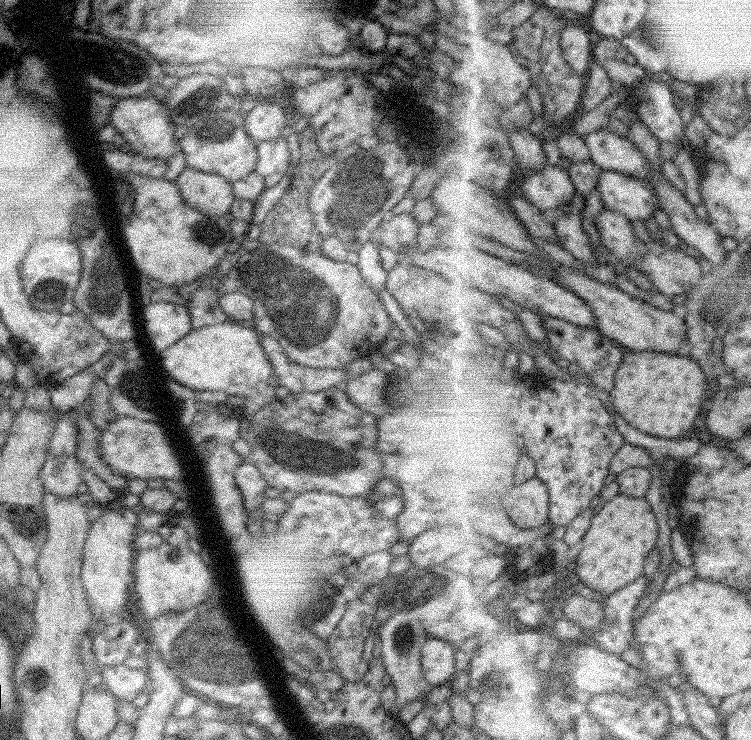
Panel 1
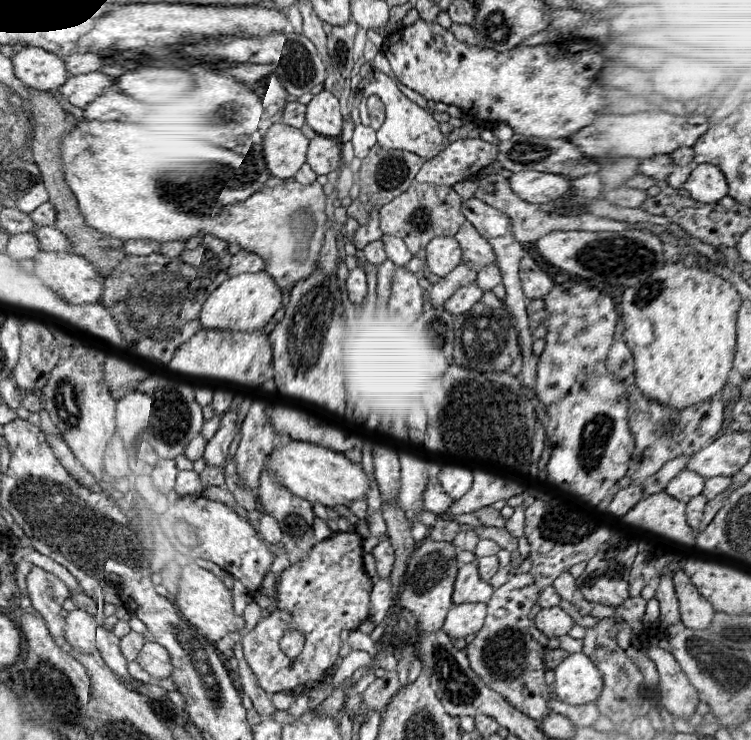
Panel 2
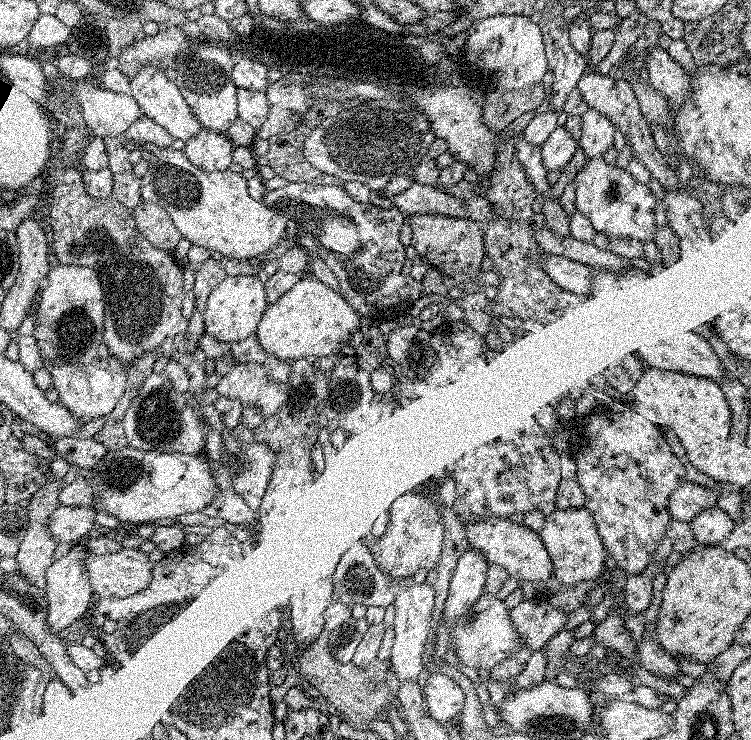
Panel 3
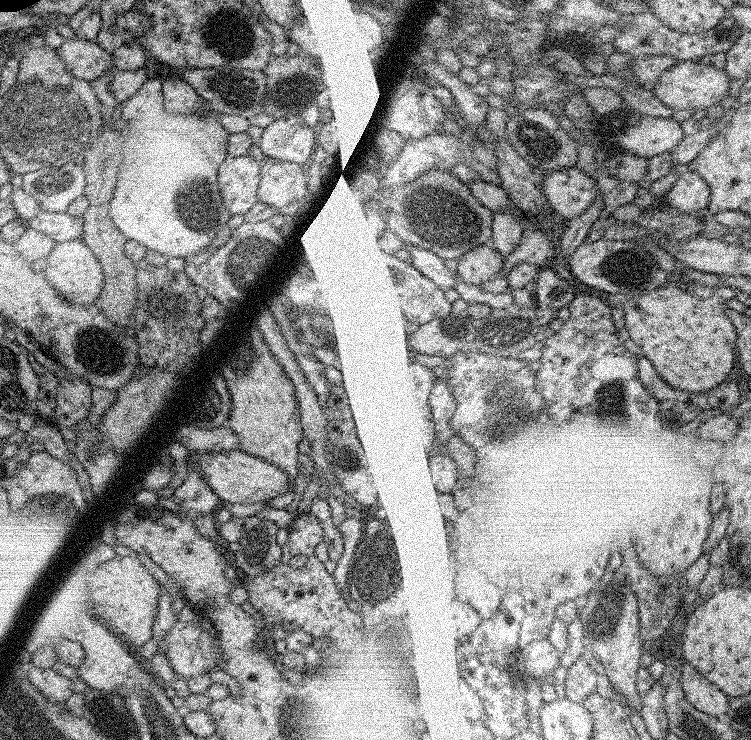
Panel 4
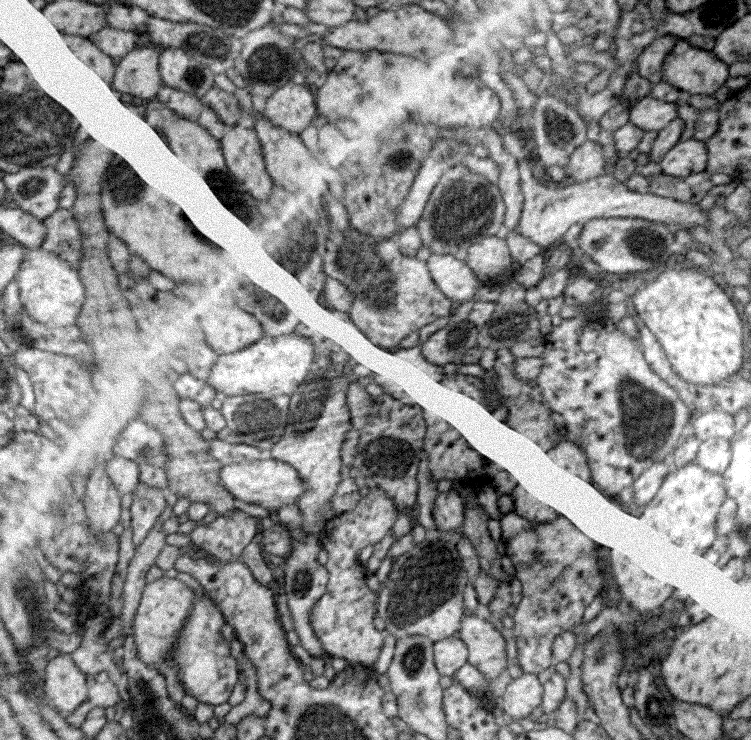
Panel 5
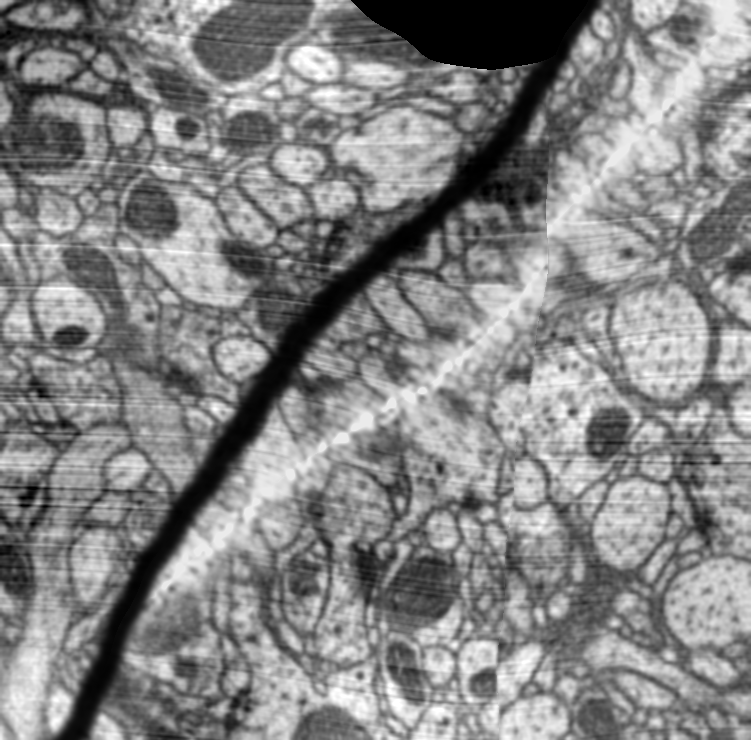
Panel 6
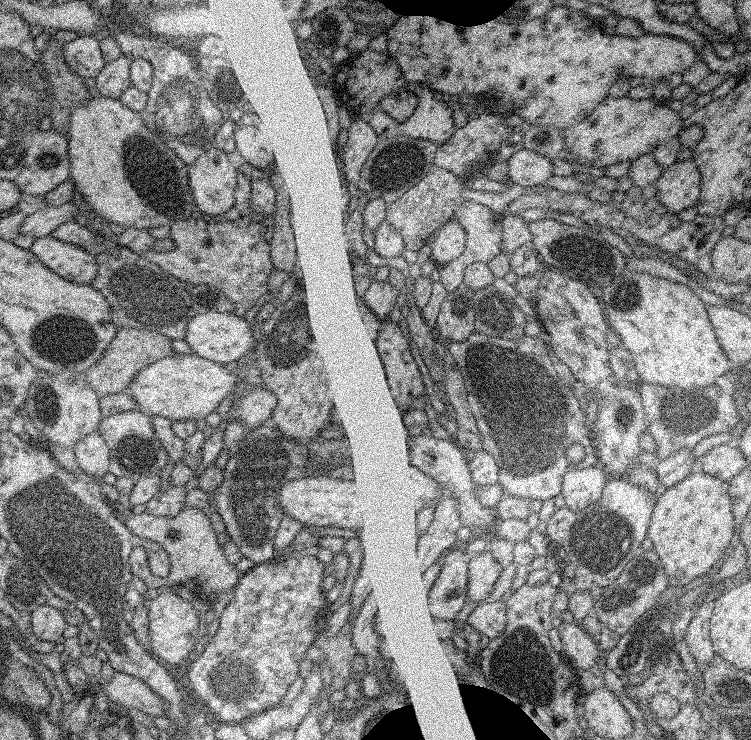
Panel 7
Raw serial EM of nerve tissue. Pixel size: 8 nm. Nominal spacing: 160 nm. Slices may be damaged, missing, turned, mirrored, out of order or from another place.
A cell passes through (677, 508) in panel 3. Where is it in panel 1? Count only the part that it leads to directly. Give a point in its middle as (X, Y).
(627, 456)

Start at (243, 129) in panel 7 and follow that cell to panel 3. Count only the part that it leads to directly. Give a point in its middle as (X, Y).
(248, 75)

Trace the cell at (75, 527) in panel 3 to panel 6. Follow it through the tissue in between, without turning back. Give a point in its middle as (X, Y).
(110, 510)

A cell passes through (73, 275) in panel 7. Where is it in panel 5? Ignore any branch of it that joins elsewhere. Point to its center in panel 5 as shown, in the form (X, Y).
(51, 289)

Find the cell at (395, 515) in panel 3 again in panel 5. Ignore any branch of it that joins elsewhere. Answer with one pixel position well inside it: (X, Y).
(343, 617)

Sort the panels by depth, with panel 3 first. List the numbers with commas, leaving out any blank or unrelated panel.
3, 1, 6, 5, 4, 2, 7

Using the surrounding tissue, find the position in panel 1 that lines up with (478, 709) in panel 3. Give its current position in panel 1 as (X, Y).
(455, 676)

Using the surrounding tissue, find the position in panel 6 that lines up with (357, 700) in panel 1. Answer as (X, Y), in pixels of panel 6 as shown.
(352, 694)

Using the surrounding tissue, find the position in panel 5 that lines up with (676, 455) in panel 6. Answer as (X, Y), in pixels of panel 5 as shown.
(730, 446)

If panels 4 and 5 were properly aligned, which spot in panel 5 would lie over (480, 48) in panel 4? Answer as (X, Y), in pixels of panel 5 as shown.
(524, 36)

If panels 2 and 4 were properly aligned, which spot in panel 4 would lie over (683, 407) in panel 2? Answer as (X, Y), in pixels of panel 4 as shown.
(692, 379)

